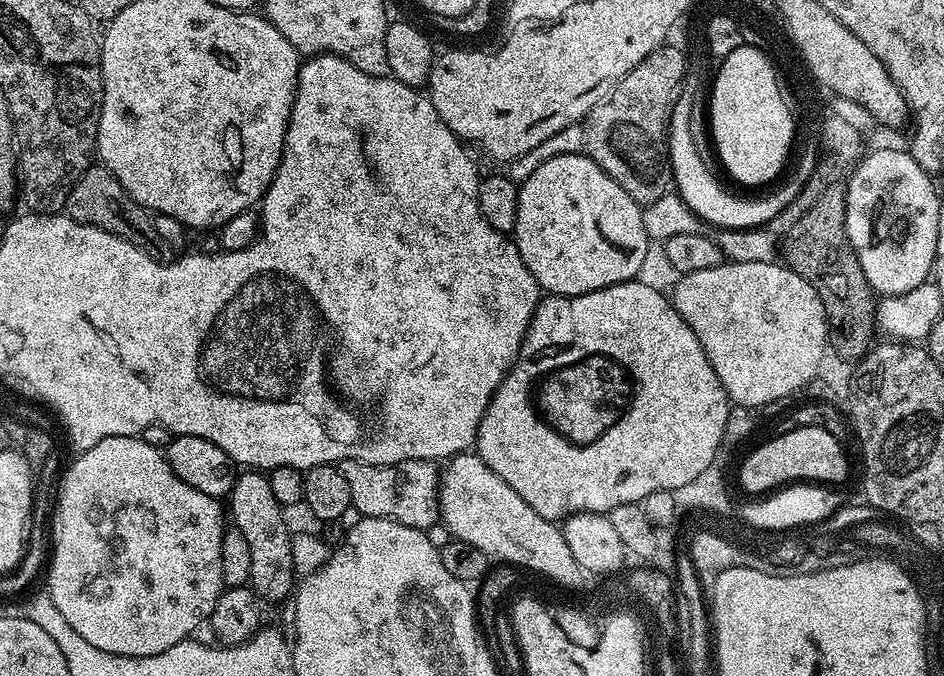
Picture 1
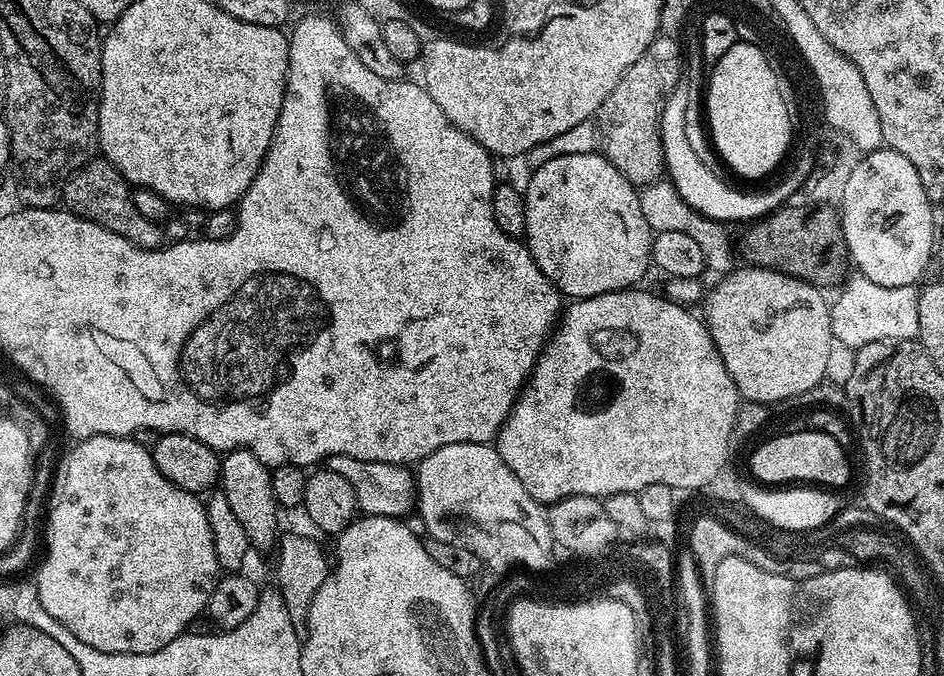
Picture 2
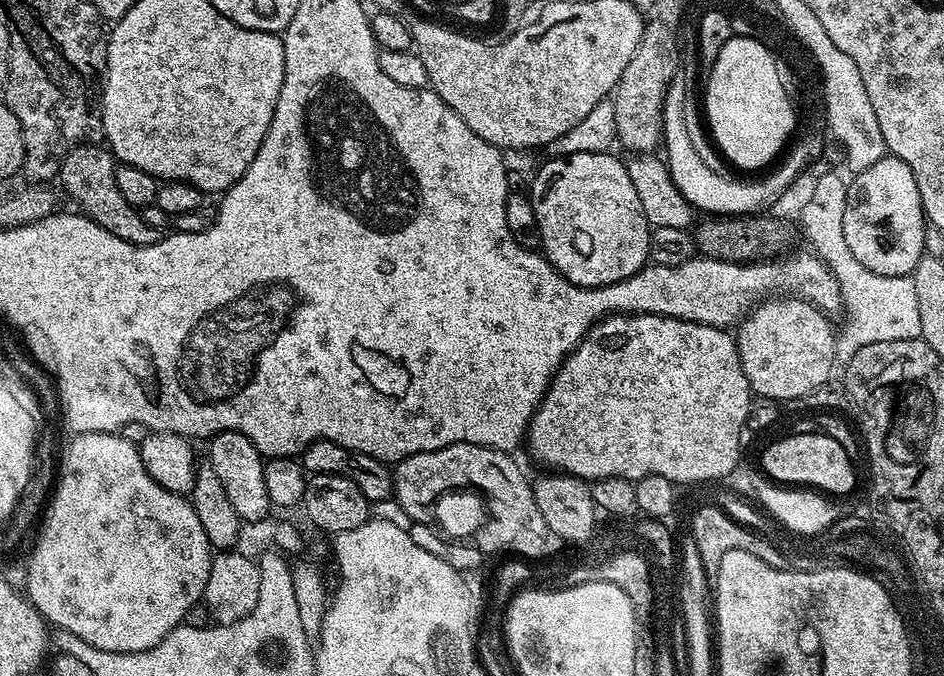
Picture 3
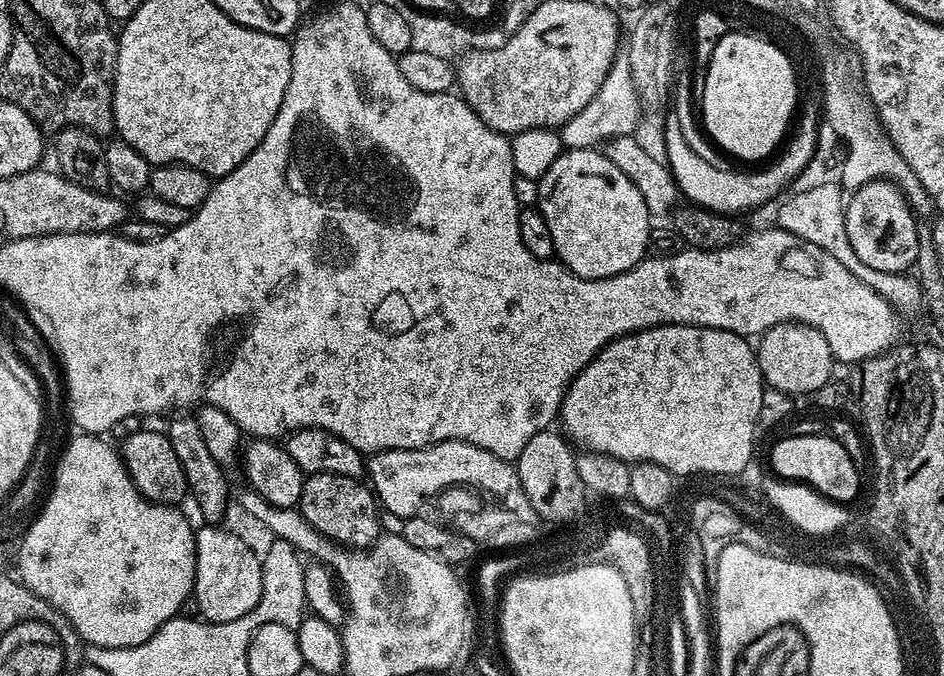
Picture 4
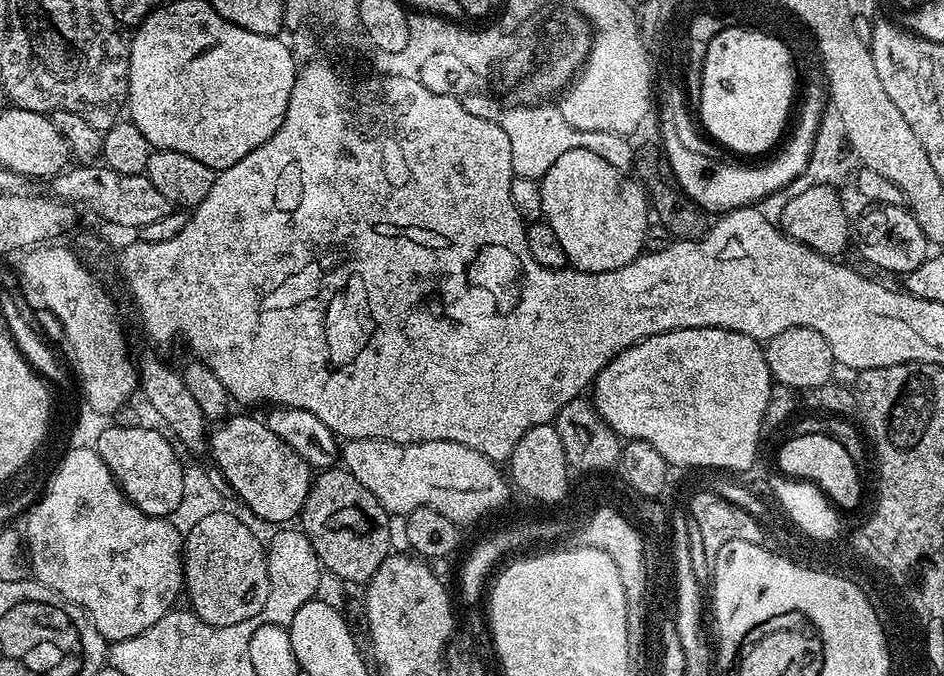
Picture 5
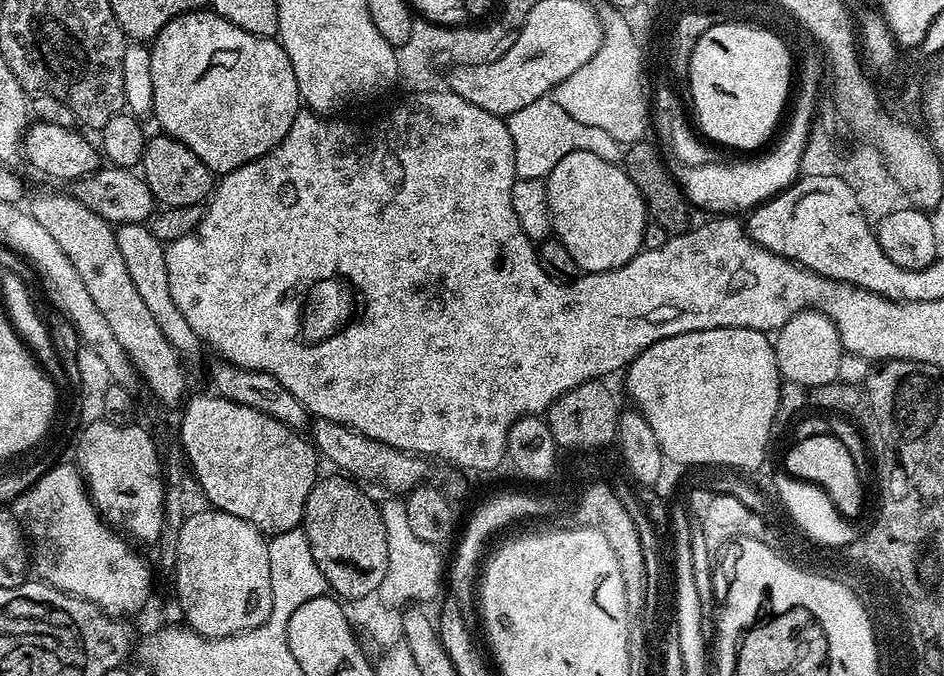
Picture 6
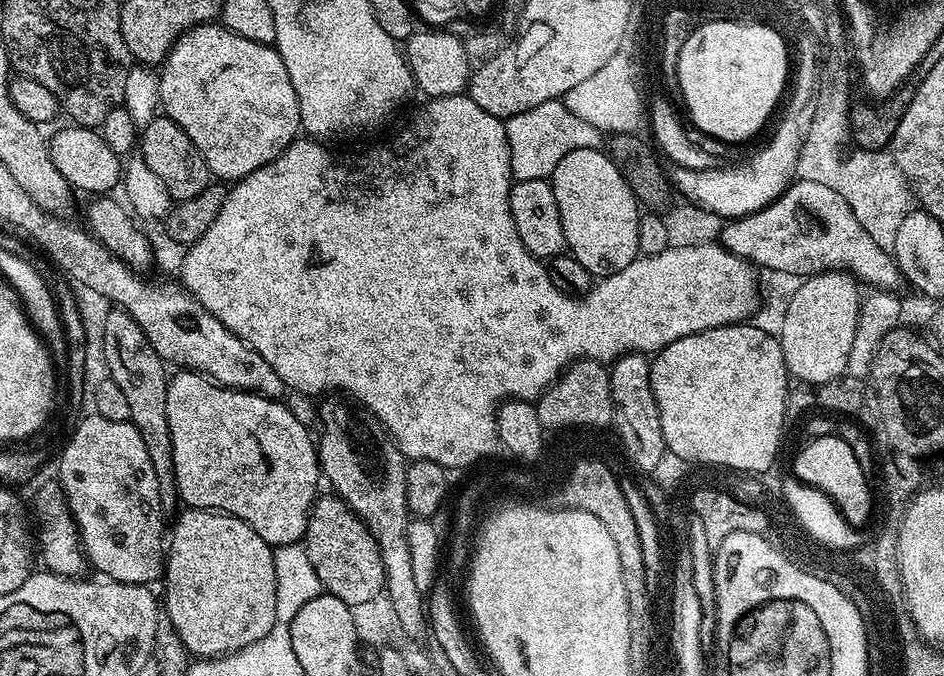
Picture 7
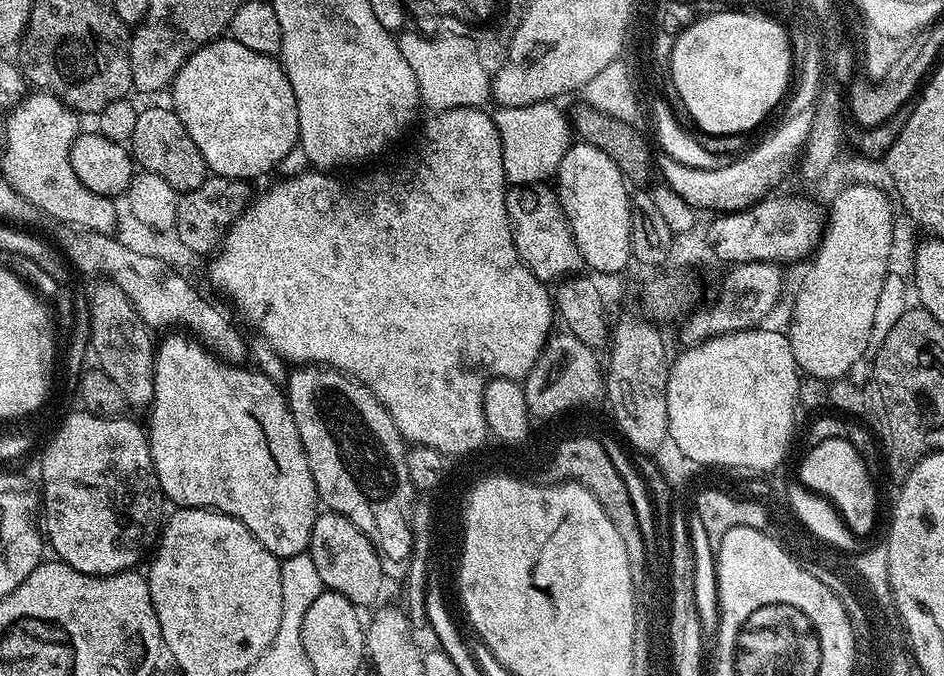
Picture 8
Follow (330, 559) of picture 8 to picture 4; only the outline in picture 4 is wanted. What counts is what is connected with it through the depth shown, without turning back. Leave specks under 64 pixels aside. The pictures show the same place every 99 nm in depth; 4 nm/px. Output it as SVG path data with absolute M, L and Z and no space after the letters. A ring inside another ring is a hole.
M314 474L313 476L308 476L302 486L298 511L302 519L310 526L314 526L314 530L319 532L321 536L353 550L371 548L372 543L379 540L382 535L380 527L382 512L378 507L378 501L371 487L367 483L349 476L343 476L342 474Z

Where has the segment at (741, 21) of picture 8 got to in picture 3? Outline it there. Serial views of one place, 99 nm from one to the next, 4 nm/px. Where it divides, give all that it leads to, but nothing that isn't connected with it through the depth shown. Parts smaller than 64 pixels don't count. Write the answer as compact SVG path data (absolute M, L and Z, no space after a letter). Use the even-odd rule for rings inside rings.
M732 36L730 42L722 46L722 51L719 52L711 72L707 73L706 80L708 89L705 90L704 96L702 95L702 108L706 113L707 131L717 149L729 165L767 169L781 155L787 138L793 135L793 128L797 123L796 110L782 86L773 49L767 43L754 38Z

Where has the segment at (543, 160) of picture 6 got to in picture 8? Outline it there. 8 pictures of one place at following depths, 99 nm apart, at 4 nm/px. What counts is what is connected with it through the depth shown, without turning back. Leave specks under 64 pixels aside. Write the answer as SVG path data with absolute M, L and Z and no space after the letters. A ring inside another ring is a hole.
M543 100L521 108L495 109L496 129L502 138L504 178L509 185L539 184L555 177L566 150L574 143L574 129L560 106L559 103Z

